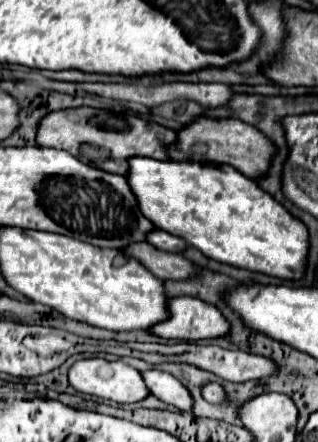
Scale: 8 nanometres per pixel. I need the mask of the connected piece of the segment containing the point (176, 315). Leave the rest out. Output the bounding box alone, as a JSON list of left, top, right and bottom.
[149,296,231,342]

